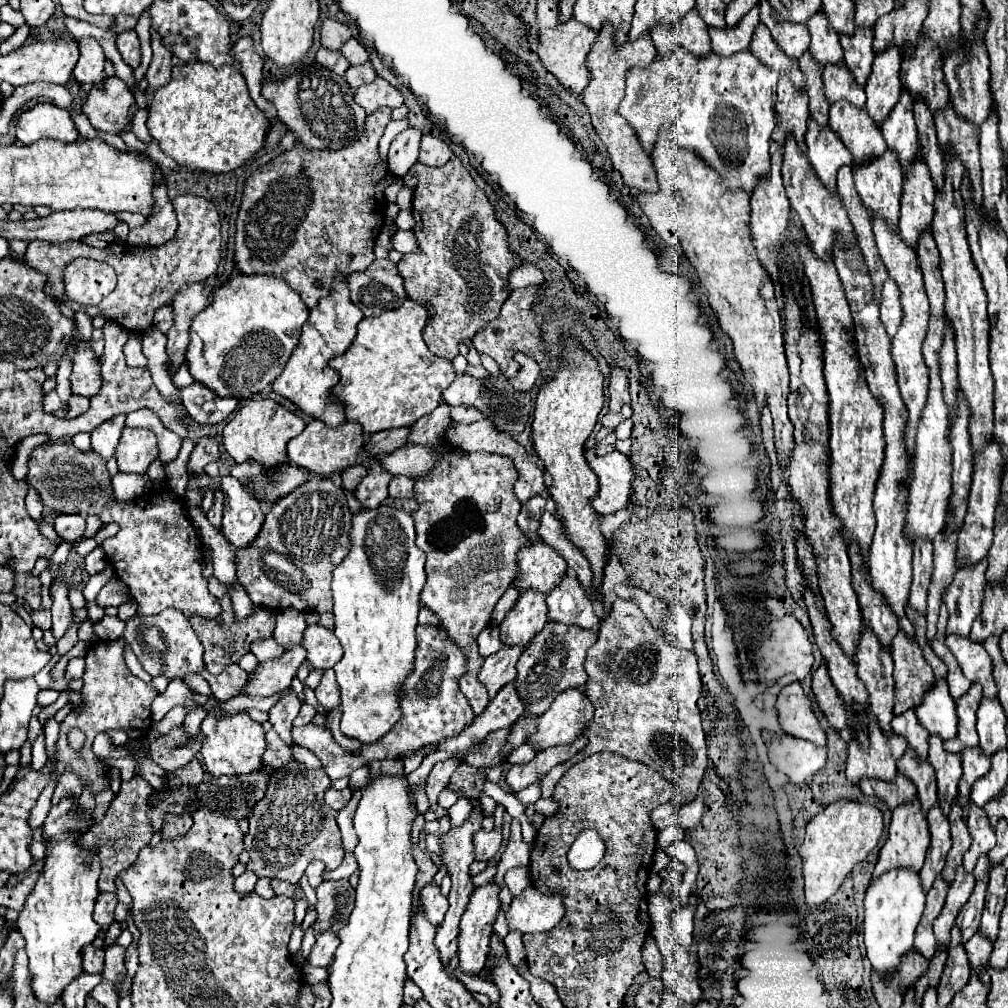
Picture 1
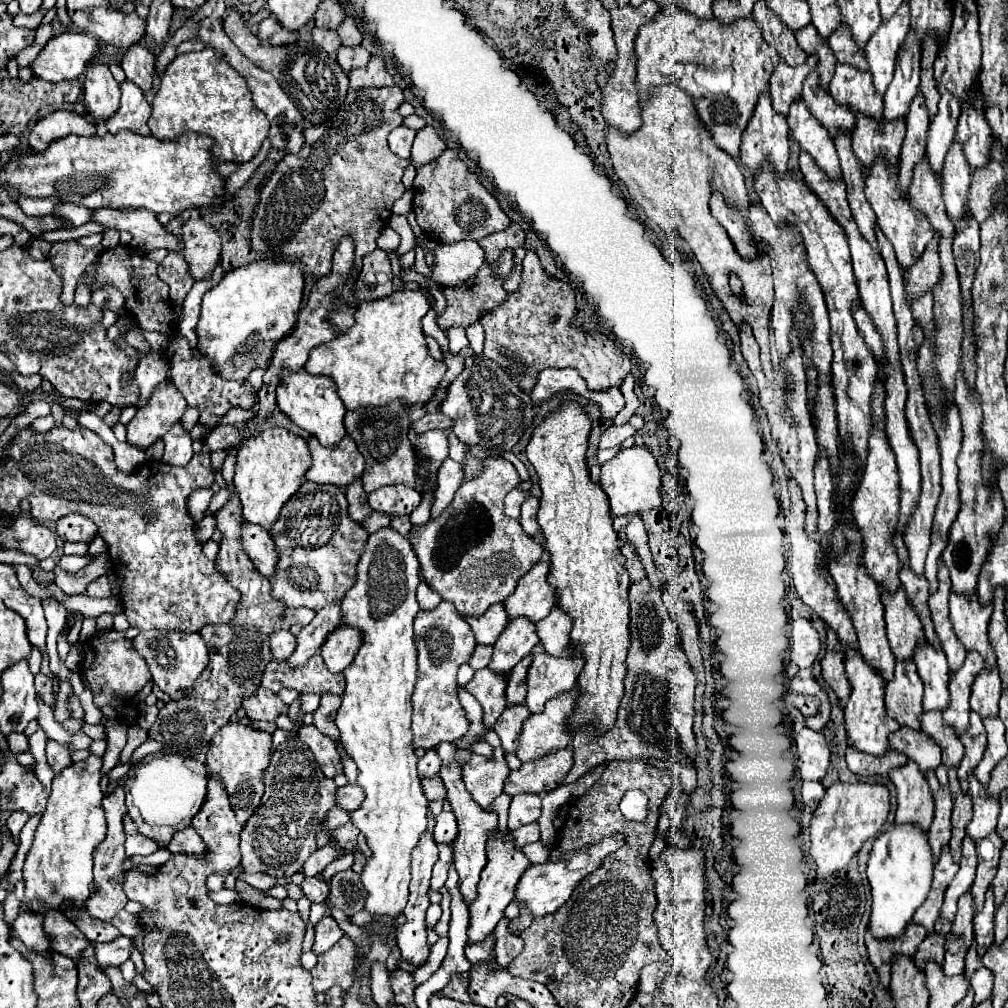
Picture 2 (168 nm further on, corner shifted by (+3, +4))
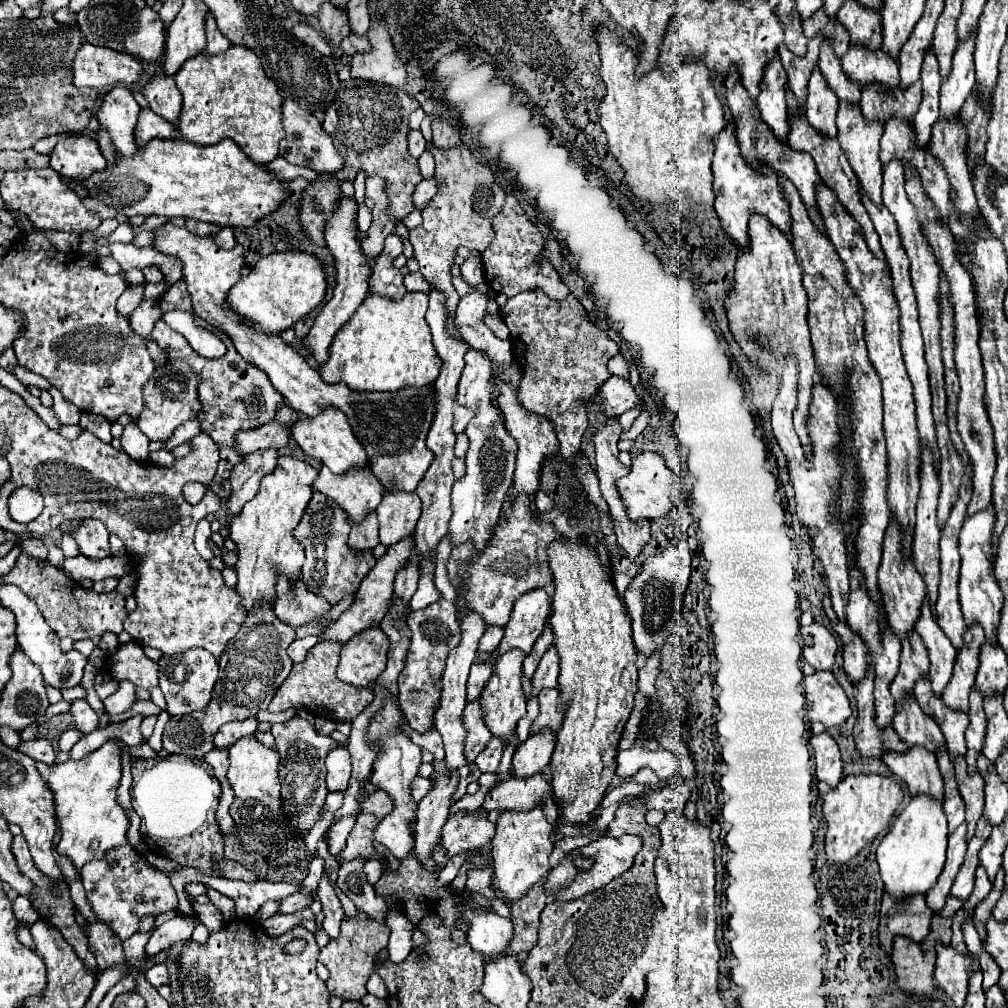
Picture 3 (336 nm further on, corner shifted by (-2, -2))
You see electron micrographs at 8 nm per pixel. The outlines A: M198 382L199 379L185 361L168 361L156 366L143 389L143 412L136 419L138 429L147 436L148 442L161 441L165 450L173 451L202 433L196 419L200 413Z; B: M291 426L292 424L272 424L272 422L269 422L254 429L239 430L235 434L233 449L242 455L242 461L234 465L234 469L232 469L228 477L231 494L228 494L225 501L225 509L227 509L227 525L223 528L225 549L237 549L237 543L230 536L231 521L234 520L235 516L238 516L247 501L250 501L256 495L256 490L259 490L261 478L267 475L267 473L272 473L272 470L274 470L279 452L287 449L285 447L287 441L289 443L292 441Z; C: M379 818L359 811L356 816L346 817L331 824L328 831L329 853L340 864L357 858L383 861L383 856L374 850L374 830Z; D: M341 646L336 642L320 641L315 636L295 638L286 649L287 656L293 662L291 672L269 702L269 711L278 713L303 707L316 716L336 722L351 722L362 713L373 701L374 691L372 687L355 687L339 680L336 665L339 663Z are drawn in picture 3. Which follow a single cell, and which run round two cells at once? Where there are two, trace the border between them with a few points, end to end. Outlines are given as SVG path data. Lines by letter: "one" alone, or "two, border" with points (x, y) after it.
A: two, border (195, 419), (190, 418), (186, 420), (161, 441)
B: two, border (280, 450), (276, 447), (259, 448), (242, 456)
C: two, border (356, 816), (346, 837), (337, 858)
D: two, border (320, 641), (306, 653), (303, 660), (293, 662)

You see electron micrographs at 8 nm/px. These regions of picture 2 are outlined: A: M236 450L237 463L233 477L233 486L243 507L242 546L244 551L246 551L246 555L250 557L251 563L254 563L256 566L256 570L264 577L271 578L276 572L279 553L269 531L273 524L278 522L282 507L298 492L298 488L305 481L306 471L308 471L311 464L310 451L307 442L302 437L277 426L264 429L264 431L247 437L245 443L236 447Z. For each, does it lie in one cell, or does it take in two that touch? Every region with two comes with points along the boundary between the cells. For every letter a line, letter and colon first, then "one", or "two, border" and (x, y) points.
A: two, border (243, 522), (258, 524), (268, 531)

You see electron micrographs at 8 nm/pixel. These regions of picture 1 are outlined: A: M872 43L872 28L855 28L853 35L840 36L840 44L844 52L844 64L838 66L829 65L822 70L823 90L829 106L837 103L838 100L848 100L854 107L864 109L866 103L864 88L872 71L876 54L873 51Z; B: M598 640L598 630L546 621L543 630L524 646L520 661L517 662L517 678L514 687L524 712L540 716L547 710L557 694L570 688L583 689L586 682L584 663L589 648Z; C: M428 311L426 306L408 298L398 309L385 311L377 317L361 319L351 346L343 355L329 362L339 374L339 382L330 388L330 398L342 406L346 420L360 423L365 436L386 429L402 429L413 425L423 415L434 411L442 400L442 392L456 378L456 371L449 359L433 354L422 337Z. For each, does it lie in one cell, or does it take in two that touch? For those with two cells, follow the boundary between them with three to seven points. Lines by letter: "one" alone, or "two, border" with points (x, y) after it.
A: two, border (843, 64), (847, 67), (854, 80), (863, 88)
B: one
C: one

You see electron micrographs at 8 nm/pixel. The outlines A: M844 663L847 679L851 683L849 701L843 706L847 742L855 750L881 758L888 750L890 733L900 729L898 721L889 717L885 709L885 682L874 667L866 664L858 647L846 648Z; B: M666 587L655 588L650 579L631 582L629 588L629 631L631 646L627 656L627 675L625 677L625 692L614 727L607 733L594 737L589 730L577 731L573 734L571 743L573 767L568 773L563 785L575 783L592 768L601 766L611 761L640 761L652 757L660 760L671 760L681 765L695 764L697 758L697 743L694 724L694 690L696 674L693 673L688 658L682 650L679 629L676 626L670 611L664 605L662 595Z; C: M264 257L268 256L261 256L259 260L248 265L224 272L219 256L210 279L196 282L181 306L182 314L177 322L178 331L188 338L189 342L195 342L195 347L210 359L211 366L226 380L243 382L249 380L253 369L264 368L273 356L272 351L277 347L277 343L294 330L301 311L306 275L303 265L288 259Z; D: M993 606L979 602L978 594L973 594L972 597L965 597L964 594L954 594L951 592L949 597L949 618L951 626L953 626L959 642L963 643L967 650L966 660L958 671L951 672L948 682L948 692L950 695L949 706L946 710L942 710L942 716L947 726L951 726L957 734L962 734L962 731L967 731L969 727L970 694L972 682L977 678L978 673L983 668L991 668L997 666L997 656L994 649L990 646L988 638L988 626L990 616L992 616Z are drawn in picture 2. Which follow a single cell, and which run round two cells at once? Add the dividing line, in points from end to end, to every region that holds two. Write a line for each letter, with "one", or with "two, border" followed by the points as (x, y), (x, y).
A: one
B: one
C: two, border (225, 272), (221, 279), (201, 299), (200, 313), (194, 330), (196, 335), (195, 341)
D: two, border (967, 650), (973, 649), (982, 658), (985, 667)

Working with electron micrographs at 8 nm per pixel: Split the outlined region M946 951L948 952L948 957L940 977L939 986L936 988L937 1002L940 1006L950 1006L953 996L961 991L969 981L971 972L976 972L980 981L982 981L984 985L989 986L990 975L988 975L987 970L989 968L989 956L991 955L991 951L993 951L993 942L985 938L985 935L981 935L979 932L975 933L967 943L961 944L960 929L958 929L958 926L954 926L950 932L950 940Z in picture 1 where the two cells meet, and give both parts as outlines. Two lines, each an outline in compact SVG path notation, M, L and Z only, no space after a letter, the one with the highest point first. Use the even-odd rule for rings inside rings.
M958 926L950 932L950 940L946 947L948 957L937 986L937 1002L940 1006L950 1006L956 993L961 991L969 981L972 969L964 944L961 944L961 933Z
M978 932L975 933L967 943L964 943L964 949L965 952L967 952L972 972L976 972L980 981L982 981L984 985L989 986L990 975L988 975L987 970L989 968L989 956L991 955L991 951L993 951L993 942Z

